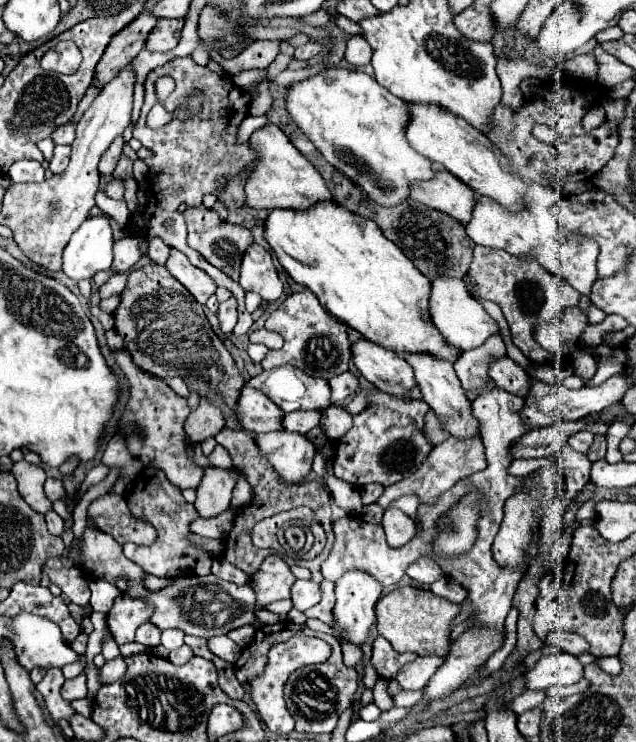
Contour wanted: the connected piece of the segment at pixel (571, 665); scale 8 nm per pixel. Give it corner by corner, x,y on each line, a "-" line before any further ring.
565,652
555,656
543,656
531,670
525,674
525,688
545,690
555,684
575,684
583,678
583,664

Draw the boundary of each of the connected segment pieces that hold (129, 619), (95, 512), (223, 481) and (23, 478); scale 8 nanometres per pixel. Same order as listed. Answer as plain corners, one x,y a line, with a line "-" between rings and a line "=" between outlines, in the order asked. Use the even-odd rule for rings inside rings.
119,594
113,602
113,608
107,614
107,626
117,644
127,644
135,640
135,630
149,622
153,606
143,598
=
105,494
97,498
89,510
87,520
101,532
111,534
119,544
133,542
139,546
149,546
157,538
157,530
143,520
131,516
123,496
=
207,468
197,488
195,508
201,518
213,518
231,506
231,490
235,486
237,472
233,468
=
25,460
13,464
13,476
19,484
19,494
21,498
41,514
47,514
51,510
51,502
45,498
43,484
45,484
45,472
41,466
33,466

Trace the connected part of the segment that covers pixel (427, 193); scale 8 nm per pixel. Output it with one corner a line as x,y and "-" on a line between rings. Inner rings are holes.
443,170
435,172
435,178
425,184
413,184
411,198
455,218
463,226
469,224
475,208
475,192

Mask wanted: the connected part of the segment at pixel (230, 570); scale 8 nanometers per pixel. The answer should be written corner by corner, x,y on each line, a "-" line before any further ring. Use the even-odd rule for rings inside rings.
215,558
213,560
213,574
219,576
219,578
223,578
223,580
229,580
233,584
239,584
239,586
251,584
251,576
247,576
243,570
239,570
237,566
233,566
225,558

